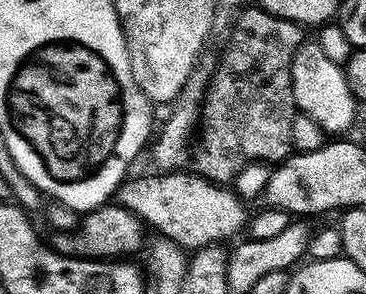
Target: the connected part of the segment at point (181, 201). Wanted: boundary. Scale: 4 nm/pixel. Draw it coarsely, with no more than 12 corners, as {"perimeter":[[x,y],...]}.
{"perimeter":[[192,172],[121,182],[116,204],[186,251],[244,230],[246,202]]}

